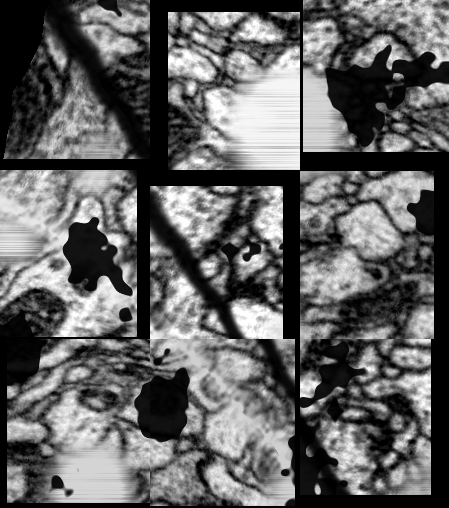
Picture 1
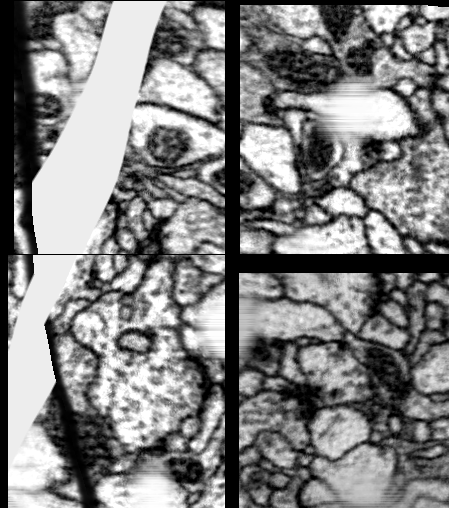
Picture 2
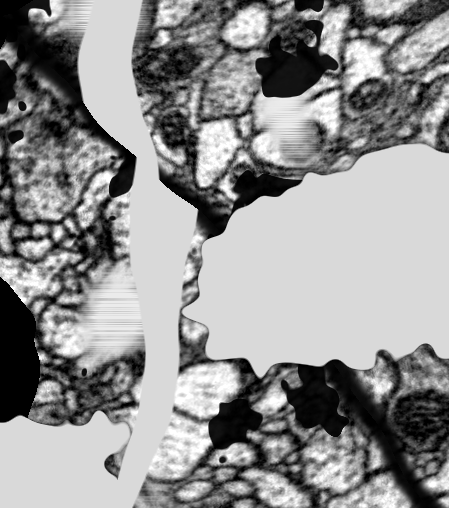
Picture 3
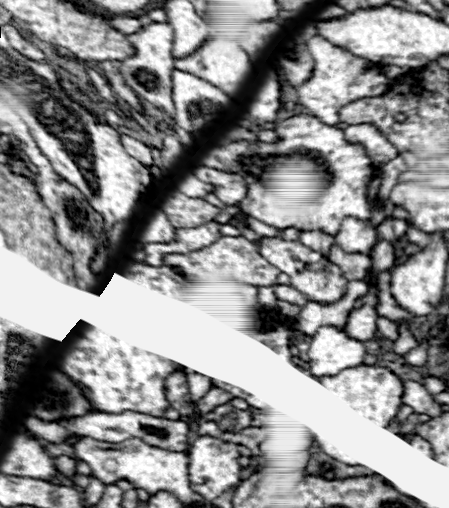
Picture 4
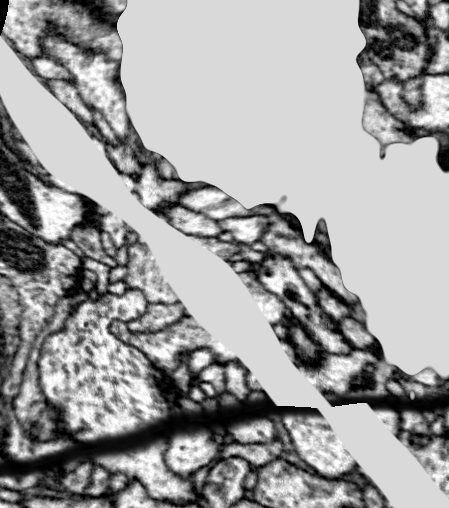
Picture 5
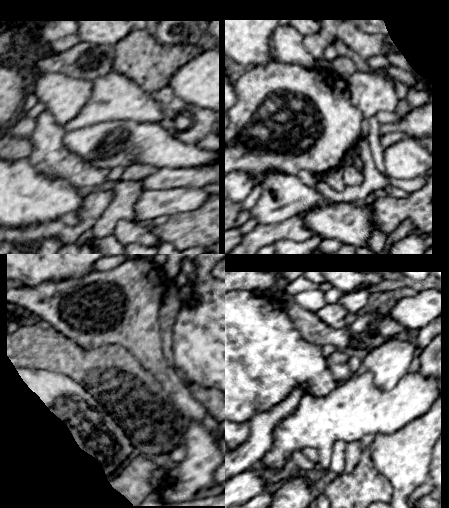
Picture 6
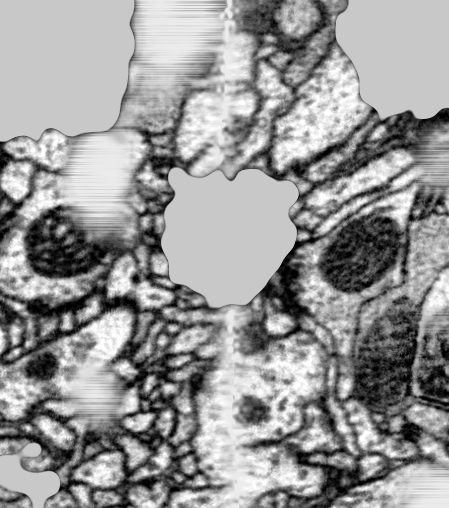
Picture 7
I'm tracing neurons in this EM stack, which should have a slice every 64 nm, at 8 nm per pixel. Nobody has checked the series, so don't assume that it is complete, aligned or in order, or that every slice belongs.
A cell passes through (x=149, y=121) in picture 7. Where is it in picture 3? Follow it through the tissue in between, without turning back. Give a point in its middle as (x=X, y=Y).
(x=228, y=95)

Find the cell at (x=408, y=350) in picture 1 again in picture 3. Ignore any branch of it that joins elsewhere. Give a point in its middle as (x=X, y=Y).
(x=36, y=309)

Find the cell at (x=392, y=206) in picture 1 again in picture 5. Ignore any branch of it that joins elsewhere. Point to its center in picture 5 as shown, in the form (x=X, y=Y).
(x=325, y=438)

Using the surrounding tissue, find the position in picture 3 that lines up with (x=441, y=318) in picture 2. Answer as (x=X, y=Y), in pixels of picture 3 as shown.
(x=60, y=277)

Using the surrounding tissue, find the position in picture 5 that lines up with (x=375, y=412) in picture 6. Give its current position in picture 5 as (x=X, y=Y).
(x=151, y=475)

